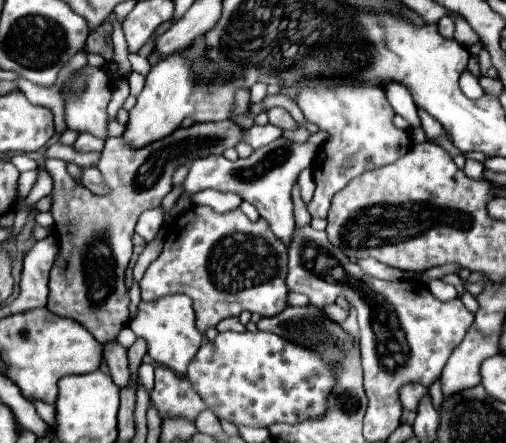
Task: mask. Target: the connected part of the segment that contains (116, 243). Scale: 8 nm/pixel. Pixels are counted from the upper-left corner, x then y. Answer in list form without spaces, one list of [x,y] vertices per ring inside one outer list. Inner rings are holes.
[[[197,122],[189,128],[177,128],[169,136],[143,148],[133,148],[123,136],[109,138],[99,160],[99,170],[111,188],[107,196],[97,196],[77,186],[67,172],[65,160],[47,158],[45,168],[53,176],[51,214],[61,244],[57,262],[51,270],[47,308],[57,316],[73,318],[85,326],[101,344],[115,340],[129,320],[125,270],[131,260],[131,238],[141,212],[161,206],[161,200],[173,188],[171,176],[175,168],[209,154],[221,154],[221,122]]]

